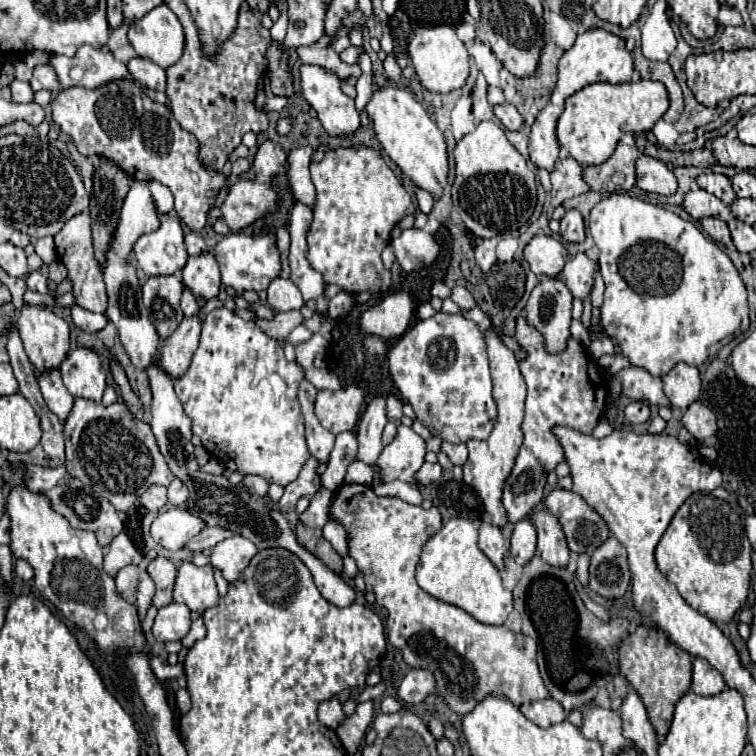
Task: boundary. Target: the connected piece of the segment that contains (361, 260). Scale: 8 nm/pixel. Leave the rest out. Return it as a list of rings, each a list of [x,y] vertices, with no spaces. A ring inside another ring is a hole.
[[[359,147],[335,149],[325,155],[333,157],[323,161],[323,193],[307,235],[309,263],[323,273],[325,283],[337,283],[349,293],[387,289],[391,273],[381,263],[381,251],[389,245],[393,227],[405,215],[415,213],[415,205],[377,151]]]

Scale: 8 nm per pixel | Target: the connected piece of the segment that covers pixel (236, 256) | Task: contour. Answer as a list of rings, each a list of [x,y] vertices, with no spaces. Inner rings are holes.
[[[229,233],[215,245],[213,255],[221,267],[221,283],[225,287],[233,287],[237,293],[265,291],[267,285],[281,275],[281,251],[277,249],[275,233],[261,233],[257,237]]]

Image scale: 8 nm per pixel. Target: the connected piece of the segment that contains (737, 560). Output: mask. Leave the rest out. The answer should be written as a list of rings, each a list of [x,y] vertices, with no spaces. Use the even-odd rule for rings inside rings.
[[[717,487],[711,493],[699,491],[685,499],[657,543],[655,561],[695,611],[711,621],[729,623],[745,603],[751,585],[751,545],[745,535],[745,511],[735,495]]]

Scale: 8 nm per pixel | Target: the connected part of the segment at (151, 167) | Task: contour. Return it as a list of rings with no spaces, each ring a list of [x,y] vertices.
[[[113,81],[99,89],[83,89],[83,87],[63,89],[51,101],[51,107],[53,107],[53,121],[61,127],[61,131],[65,131],[73,139],[79,153],[107,157],[115,161],[127,175],[131,175],[131,179],[159,181],[161,185],[171,189],[179,219],[191,231],[201,231],[205,227],[209,209],[215,205],[219,191],[227,187],[227,177],[221,171],[203,167],[203,163],[199,161],[199,141],[195,141],[195,137],[175,121],[169,107],[151,101],[137,83],[129,81]]]

